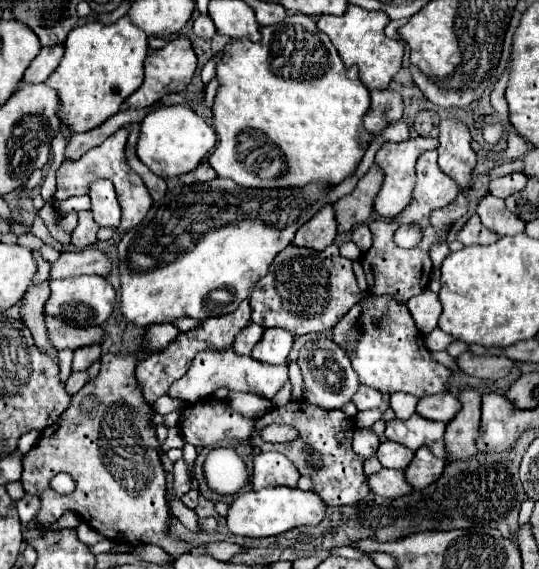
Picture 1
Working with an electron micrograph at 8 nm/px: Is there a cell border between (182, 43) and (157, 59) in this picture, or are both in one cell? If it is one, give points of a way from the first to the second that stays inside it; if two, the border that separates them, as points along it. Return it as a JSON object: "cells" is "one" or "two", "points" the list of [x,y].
{"cells":"one","points":[[173,58]]}

